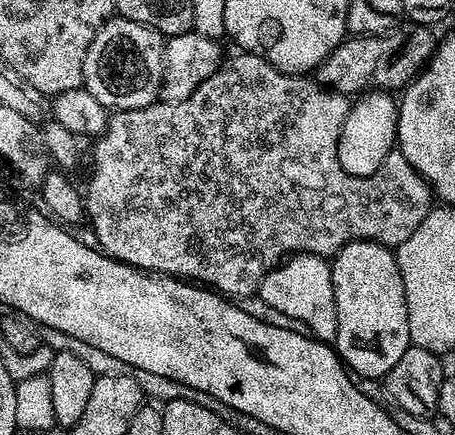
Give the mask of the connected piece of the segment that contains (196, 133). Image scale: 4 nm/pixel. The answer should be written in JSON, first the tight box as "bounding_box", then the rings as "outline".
{"bounding_box":[85,52,433,299],"outline":[[[236,52],[232,61],[224,60],[215,73],[200,83],[197,91],[189,99],[156,103],[144,109],[121,109],[107,118],[107,127],[94,143],[95,162],[91,165],[91,178],[85,185],[85,213],[91,217],[95,228],[93,237],[107,245],[109,255],[116,261],[123,261],[137,269],[150,271],[155,275],[166,275],[176,279],[186,279],[203,287],[210,287],[220,295],[231,299],[243,299],[258,294],[259,285],[265,275],[280,261],[297,253],[312,253],[318,257],[334,258],[342,245],[350,241],[376,241],[388,247],[397,247],[421,227],[421,219],[433,208],[433,194],[427,180],[415,170],[398,151],[391,154],[368,177],[349,175],[339,162],[339,136],[351,109],[348,94],[336,93],[307,75],[283,73],[273,68],[258,53]]]}

